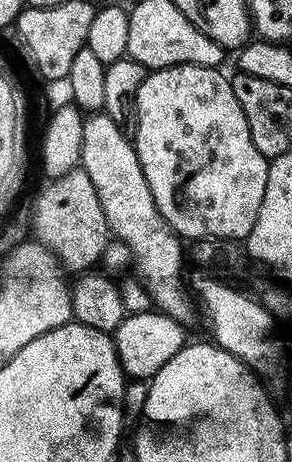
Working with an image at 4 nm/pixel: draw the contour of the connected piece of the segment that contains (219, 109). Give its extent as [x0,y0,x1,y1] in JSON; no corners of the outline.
[132,64,270,240]

